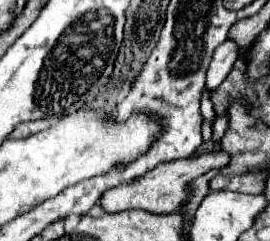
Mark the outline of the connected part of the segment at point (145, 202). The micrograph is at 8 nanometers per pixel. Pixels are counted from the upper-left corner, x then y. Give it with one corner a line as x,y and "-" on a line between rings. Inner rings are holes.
208,152
202,156
192,156
192,158
182,158
176,162
164,162
156,168
152,168
150,172
146,172
140,178
134,178
132,182
124,184
124,186
116,186
104,192
104,196
100,198
100,208
108,214
116,214
122,210
132,210
132,208
144,208
150,214
172,214
180,208
180,204
184,202
184,198
188,196
188,184
190,180
206,174
208,170
214,168
224,168
228,162
228,154
226,152

